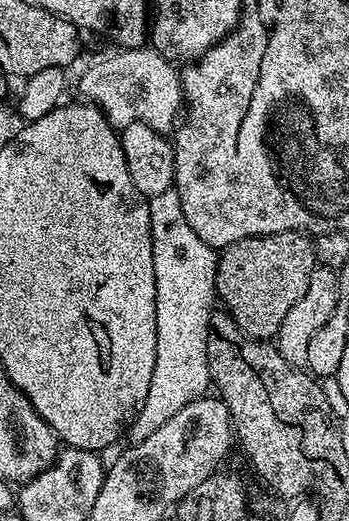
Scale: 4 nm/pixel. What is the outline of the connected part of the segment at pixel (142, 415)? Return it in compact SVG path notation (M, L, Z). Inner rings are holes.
M176 188L148 198L148 202L151 215L153 262L155 263L155 371L151 371L151 387L147 391L147 399L141 404L135 420L127 429L128 436L133 436L134 442L147 439L151 431L163 427L163 423L167 423L171 415L183 411L187 403L204 397L210 392L207 335L209 334L209 320L215 312L215 298L217 297L218 250L205 245L203 239L195 235L191 223L187 223L187 215L183 215L183 203L179 203Z

